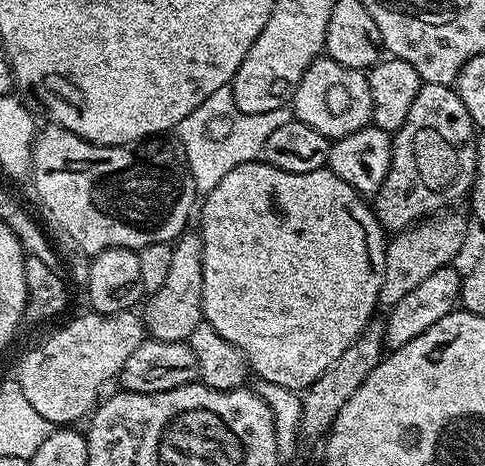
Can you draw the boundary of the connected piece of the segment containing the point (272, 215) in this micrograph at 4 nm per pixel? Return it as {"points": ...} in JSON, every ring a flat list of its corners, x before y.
{"points":[[259,159,234,166,234,170,230,170,230,174,226,174,226,178,222,178,222,182,214,186,214,190,207,192,203,200,198,208,198,220,200,216,198,235,202,246,204,320,210,326,214,326,214,330,218,330,218,334,222,334,226,342,242,350,242,354,248,360,249,369,259,379,295,390,309,388,326,369,335,365,336,360,346,350,346,346,353,344,356,337,368,327,373,319,372,311,377,311,380,303,382,278,386,266,386,233,380,227,375,211,365,197,355,192,346,182,342,182,342,178,338,178,338,174,334,174,327,167,310,170,306,174,294,174,278,170]]}

